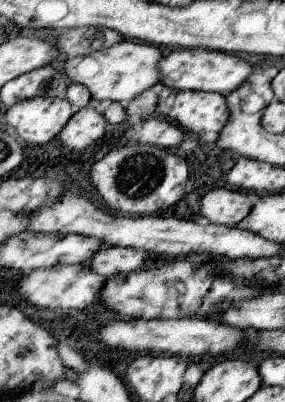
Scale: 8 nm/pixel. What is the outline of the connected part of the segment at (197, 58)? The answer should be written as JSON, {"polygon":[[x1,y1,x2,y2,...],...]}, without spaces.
{"polygon":[[179,49,161,57,157,65,159,83,173,91,203,91,203,93,219,93,227,97,235,91,251,73,253,65,239,59,239,55,227,55,221,51,201,51,201,49]]}

